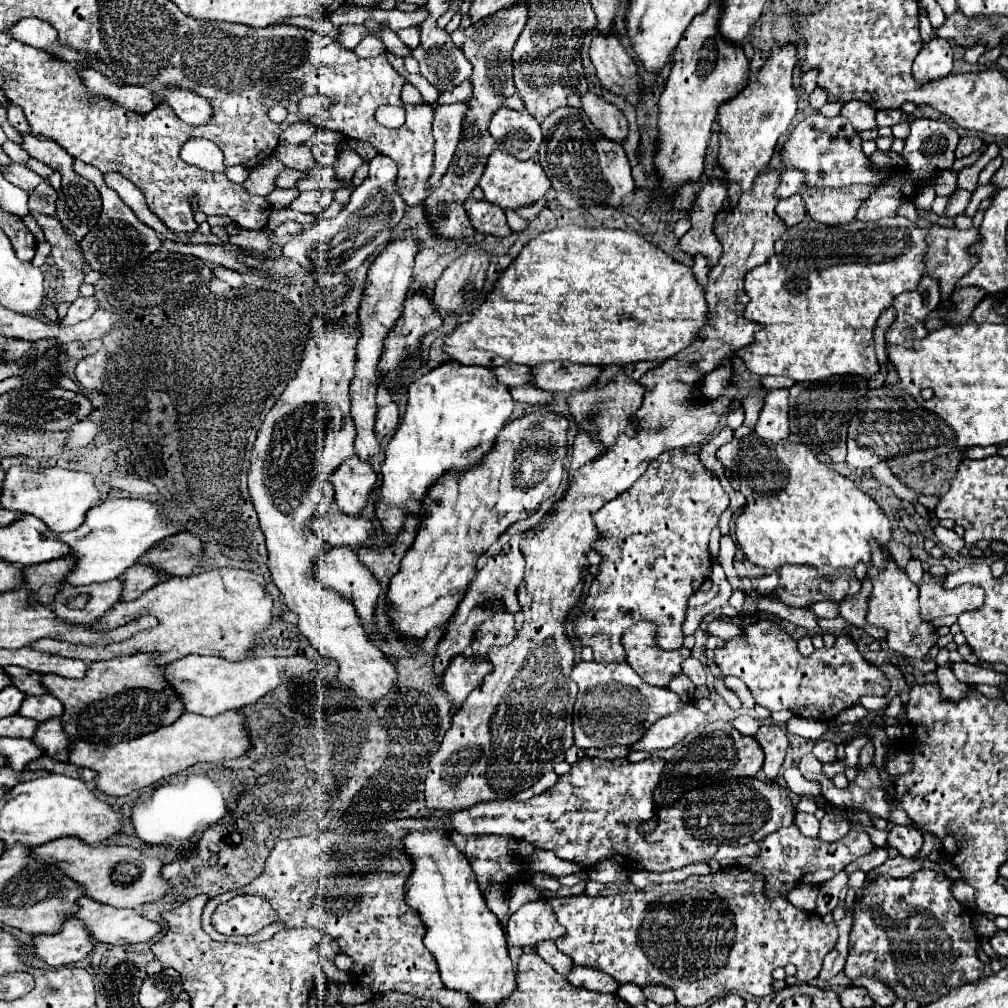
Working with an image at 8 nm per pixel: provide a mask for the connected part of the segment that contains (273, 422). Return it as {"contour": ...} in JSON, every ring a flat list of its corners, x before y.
{"contour":[[357,326,313,328,311,340,305,348,305,354,295,378,289,382,281,398,275,402,275,406,269,410,267,418,263,420,263,426,253,446,247,480,249,480,249,496,253,500,261,530,269,544,267,568,273,576,275,586,281,590,287,608,299,616,297,626,301,634,311,640,311,644,317,648,321,656,335,658,339,662,339,680,345,686,349,686,359,698,367,702,377,702,395,690,397,668,381,650,377,650,367,640,367,634,359,624,353,604,343,596,339,596,337,592,321,586,321,582,317,582,313,562,323,552,323,540,317,538,317,534,313,534,313,528,309,526,309,522,313,522,313,518,319,516,321,512,327,512,329,504,333,502,335,494,333,494,333,484,329,482,333,468,345,462,345,458,353,456,355,428,349,416,349,408,351,408,349,382,353,378,357,338,359,338]]}

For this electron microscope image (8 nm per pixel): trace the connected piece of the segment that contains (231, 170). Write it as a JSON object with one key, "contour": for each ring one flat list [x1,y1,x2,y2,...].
{"contour":[[233,166,228,167,225,170,225,174,227,174,227,178,231,180,233,183,243,184,250,175,250,170,243,166]]}

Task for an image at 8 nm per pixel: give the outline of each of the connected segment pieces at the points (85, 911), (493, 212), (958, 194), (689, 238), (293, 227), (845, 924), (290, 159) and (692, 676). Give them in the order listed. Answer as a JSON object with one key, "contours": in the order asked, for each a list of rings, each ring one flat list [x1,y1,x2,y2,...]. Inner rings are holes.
{"contours":[[[87,896,79,898,81,910,75,914,81,918,97,942,105,944,135,944,149,942,163,930,161,922,149,920,133,908,115,908,95,902]],[[467,198,465,200,465,212,471,218,475,230,485,234,485,236,505,238,505,236,513,234,509,224,507,224,505,212,499,206,493,206,491,202]],[[957,188,957,190,949,196,949,200,947,200,947,206,945,206,945,218,955,218,957,214,965,212,969,200,971,200,971,192]],[[721,178,709,180,709,186,703,186,695,194,695,204,689,210,691,228,679,240,679,248,689,254,703,254,711,264,717,264,721,256,721,244,713,232,715,214,727,200,727,186]],[[289,220,289,222,283,222,281,226,277,226,273,234,275,234,275,236,289,236,289,234,297,234,299,230,303,230,303,226]],[[851,910,845,914,845,918,837,924,839,928,839,940,837,946,827,954,827,958,823,960,823,970,819,974,819,980,831,980,835,978,843,966,845,966,845,958,847,958,847,948,849,948,849,930,851,930]],[[283,146,283,150,275,150,273,154,279,160,283,160,287,166,291,166,293,170,307,172,307,170,317,166,317,162,315,162,315,158,307,146]],[[691,656,685,664,681,664,681,670,683,670,683,674,685,674,695,686,705,684,705,676,707,676,707,672,705,672,705,666,703,666,697,658]]]}

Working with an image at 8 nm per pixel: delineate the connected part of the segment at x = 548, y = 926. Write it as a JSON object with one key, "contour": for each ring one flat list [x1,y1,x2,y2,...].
{"contour":[[527,902,507,922,507,938,515,948,537,946,537,942,555,942,565,928,557,922,545,902]]}

